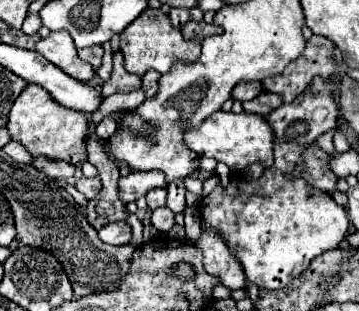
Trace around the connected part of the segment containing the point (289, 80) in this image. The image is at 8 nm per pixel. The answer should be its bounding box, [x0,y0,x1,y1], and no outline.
[261,35,337,103]

